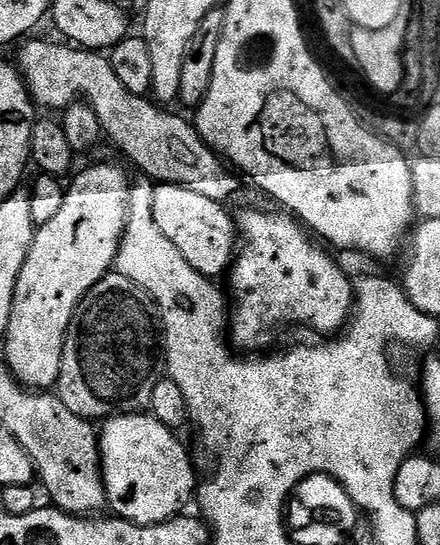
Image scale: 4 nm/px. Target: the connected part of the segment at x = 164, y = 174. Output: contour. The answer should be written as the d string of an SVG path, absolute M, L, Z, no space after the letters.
M25 39L19 45L21 48L18 71L24 77L28 91L32 93L33 101L41 109L63 110L69 108L71 104L85 100L94 110L94 114L98 114L101 133L107 139L109 136L132 159L133 166L140 171L140 174L156 184L186 186L186 190L194 190L194 194L203 194L205 198L214 198L221 202L228 202L228 199L239 190L240 184L231 176L233 173L226 167L225 161L208 147L208 143L196 133L195 127L189 121L187 124L182 117L168 112L172 110L153 102L148 96L130 94L130 90L126 90L126 86L122 86L118 74L114 74L111 59L107 55L96 50L77 50L64 42L51 44L48 40L32 39Z

